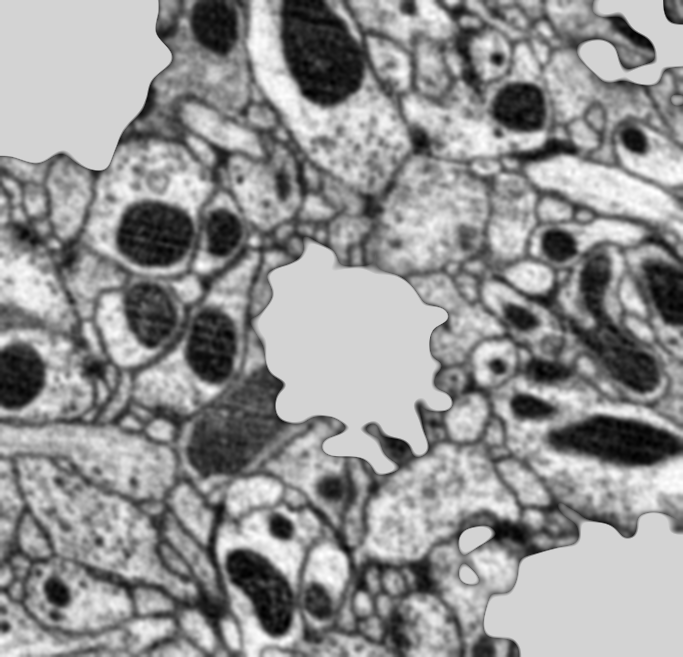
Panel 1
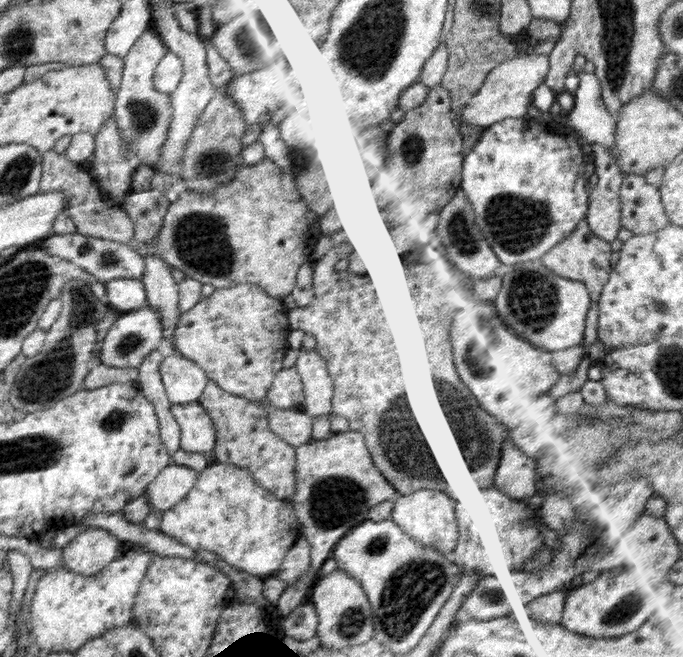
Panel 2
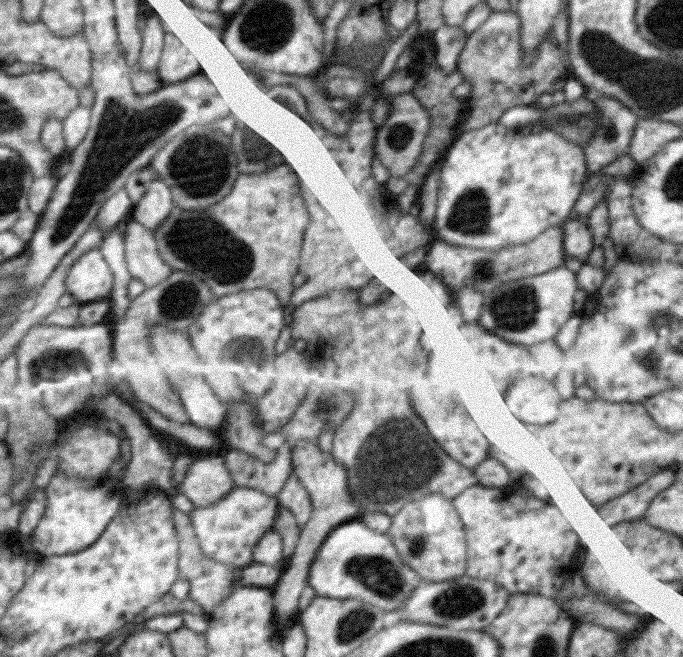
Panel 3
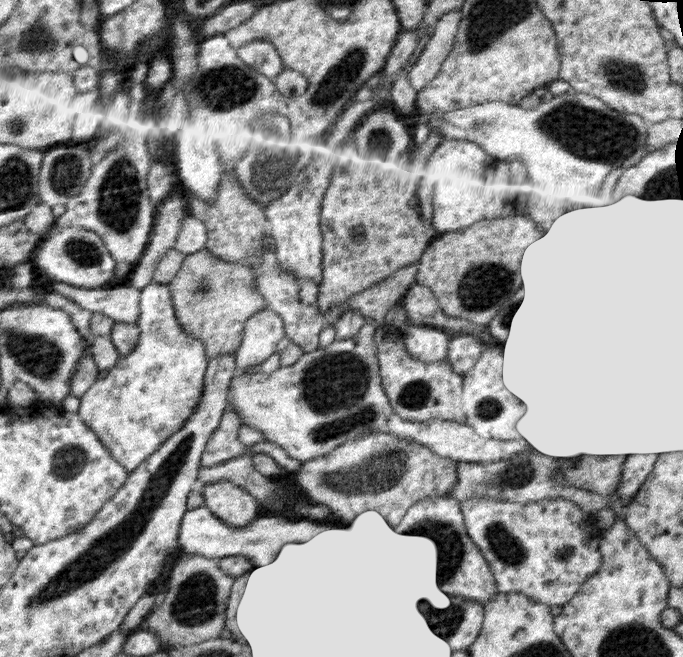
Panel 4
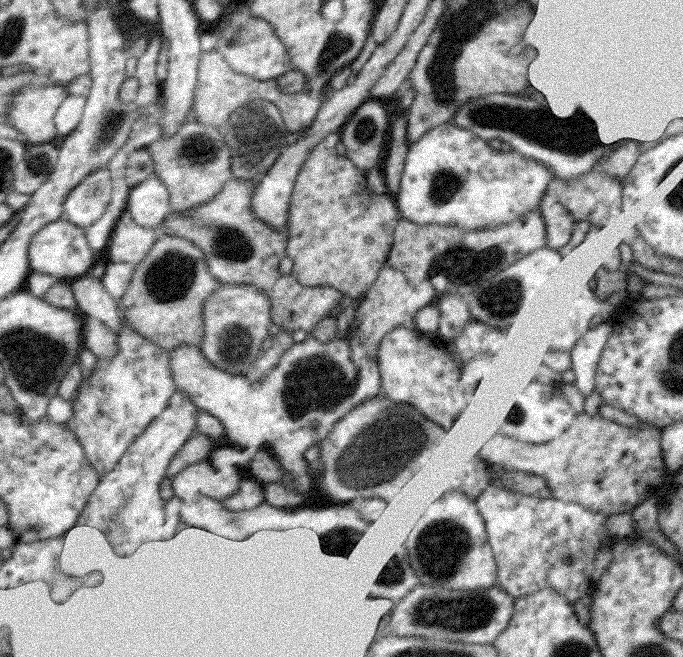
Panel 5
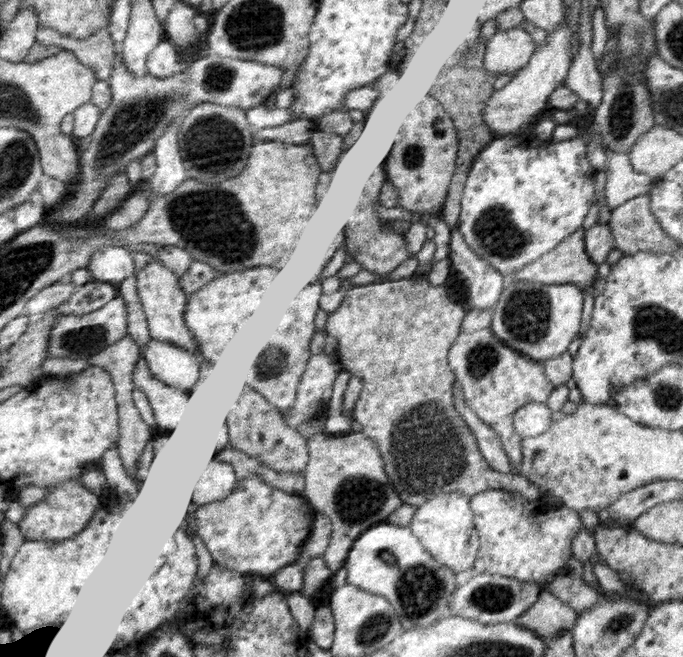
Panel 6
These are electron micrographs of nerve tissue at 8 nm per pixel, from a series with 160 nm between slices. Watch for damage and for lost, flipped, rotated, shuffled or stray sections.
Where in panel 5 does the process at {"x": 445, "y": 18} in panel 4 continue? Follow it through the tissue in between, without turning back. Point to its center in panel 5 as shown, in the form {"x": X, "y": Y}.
{"x": 395, "y": 80}

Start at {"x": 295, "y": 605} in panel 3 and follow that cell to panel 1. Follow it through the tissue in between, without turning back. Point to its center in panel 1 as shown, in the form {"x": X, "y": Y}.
{"x": 314, "y": 462}

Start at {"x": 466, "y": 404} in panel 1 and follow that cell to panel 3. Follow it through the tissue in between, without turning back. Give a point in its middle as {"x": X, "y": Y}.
{"x": 147, "y": 381}

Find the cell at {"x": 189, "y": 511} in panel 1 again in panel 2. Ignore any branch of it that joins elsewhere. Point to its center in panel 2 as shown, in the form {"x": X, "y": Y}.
{"x": 515, "y": 476}

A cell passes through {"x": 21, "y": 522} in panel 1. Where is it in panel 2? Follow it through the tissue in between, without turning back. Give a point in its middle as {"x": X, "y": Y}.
{"x": 647, "y": 548}

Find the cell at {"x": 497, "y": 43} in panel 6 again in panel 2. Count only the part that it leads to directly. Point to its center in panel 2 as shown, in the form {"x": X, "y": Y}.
{"x": 516, "y": 15}

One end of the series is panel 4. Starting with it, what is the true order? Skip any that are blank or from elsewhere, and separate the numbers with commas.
4, 5, 3, 6, 2, 1

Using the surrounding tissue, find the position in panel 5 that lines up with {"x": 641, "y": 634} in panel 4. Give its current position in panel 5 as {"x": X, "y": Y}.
{"x": 657, "y": 638}

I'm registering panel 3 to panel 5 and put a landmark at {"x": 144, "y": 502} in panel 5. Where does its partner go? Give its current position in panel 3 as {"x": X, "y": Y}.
{"x": 161, "y": 508}

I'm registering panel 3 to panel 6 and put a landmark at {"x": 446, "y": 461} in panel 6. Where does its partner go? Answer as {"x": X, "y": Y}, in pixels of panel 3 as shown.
{"x": 427, "y": 463}

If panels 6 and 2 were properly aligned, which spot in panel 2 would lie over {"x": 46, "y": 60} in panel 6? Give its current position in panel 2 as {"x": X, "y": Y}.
{"x": 38, "y": 84}

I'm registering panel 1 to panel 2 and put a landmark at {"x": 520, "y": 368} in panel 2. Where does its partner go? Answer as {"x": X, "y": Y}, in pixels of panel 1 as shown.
{"x": 169, "y": 379}

